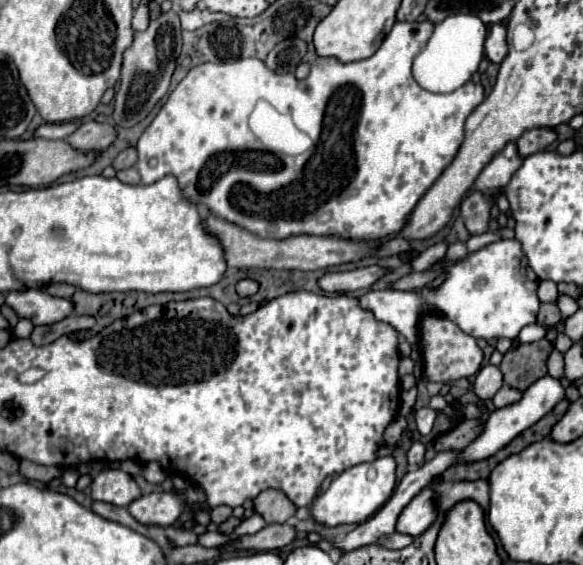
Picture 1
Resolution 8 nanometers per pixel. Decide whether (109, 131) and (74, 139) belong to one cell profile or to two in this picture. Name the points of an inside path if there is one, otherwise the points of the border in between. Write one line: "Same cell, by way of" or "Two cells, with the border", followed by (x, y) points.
Same cell, by way of (92, 137)

